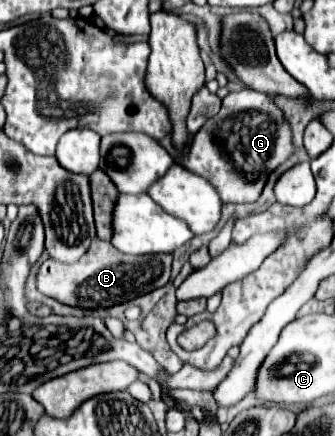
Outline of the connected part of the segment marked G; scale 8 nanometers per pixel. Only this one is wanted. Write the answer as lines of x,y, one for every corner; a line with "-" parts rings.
243,88
223,98
219,114
209,118
191,140
189,150
179,154
179,164
211,180
223,202
243,204
259,200
269,174
293,152
293,132
277,102
263,92

